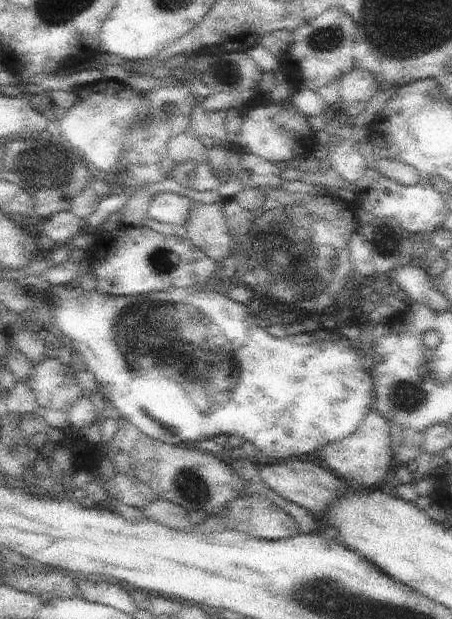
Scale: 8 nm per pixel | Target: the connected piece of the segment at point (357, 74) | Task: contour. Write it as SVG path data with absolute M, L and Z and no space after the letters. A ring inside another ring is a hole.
M354 67L339 80L339 102L352 107L365 105L378 94L378 80L369 70Z

